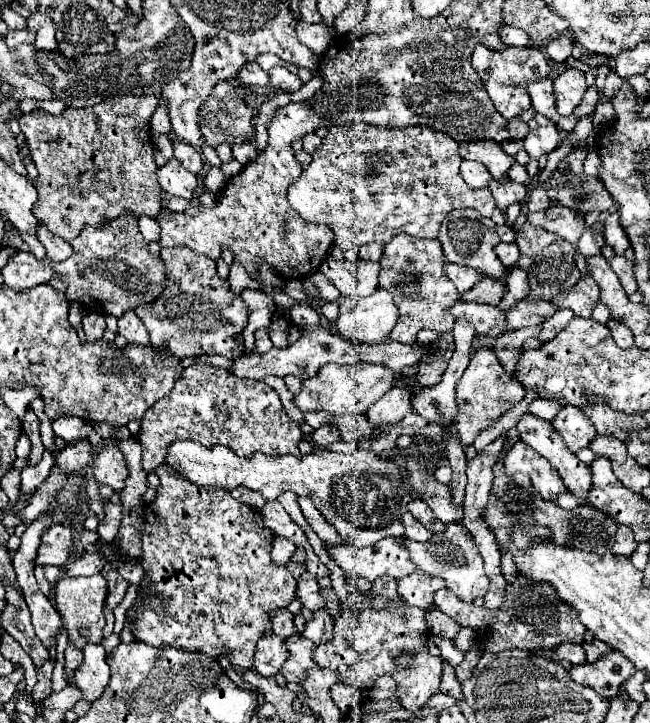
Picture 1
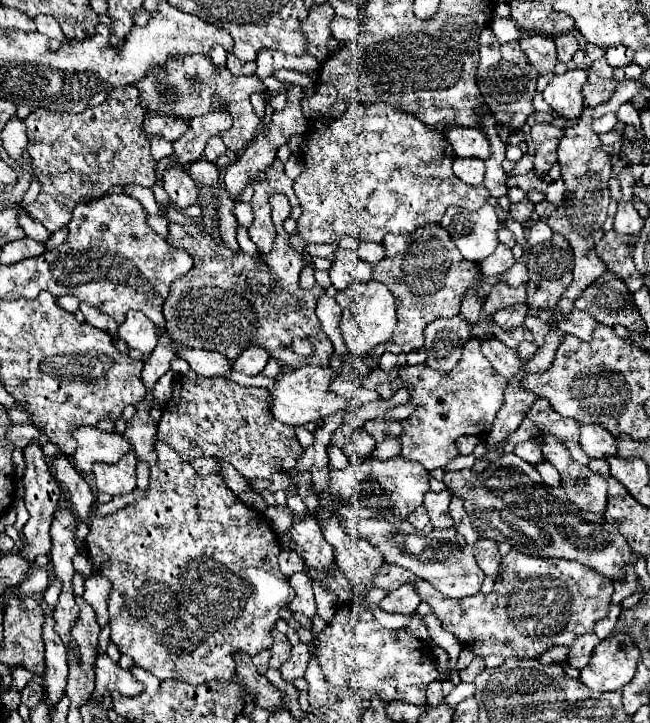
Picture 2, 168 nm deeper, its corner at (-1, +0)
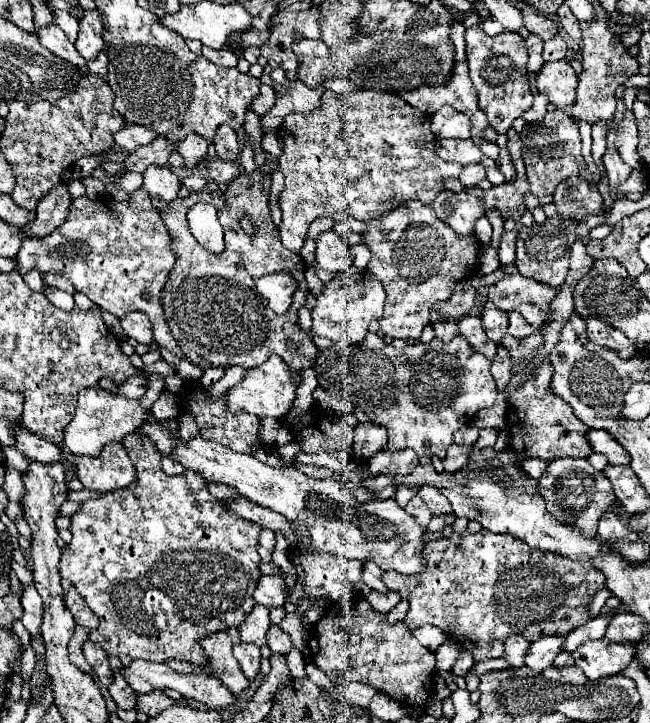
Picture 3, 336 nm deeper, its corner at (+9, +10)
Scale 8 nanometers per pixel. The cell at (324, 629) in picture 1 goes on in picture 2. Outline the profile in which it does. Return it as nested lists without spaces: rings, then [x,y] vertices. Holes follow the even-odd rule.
[[[299,644],[299,646],[293,646],[291,652],[293,652],[291,658],[289,658],[287,662],[283,662],[283,666],[279,668],[281,678],[283,678],[285,682],[289,682],[289,684],[291,684],[295,678],[301,678],[301,676],[303,676],[305,668],[307,668],[307,664],[309,664],[309,646],[307,646],[307,644]]]

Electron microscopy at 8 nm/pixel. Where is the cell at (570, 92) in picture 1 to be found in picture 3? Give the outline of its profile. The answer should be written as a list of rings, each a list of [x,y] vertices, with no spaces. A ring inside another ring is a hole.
[[[567,60],[545,62],[537,72],[537,90],[557,108],[567,108],[575,100],[577,74]]]

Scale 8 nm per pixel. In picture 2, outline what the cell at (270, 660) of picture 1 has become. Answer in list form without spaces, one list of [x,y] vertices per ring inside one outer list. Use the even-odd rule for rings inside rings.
[[[261,650],[259,654],[255,654],[255,658],[251,658],[259,674],[265,674],[265,672],[267,672],[267,668],[269,668],[269,666],[267,666],[267,664],[269,664],[269,658],[271,658],[271,652],[267,652],[267,650]]]

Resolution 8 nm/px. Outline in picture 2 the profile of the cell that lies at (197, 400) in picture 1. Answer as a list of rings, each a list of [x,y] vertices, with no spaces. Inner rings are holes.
[[[189,370],[185,376],[177,378],[173,384],[173,396],[163,408],[163,416],[159,420],[159,440],[167,442],[183,460],[191,462],[199,456],[219,456],[233,464],[245,478],[271,478],[275,472],[287,472],[293,468],[303,452],[293,426],[287,426],[269,412],[269,392],[265,388],[243,388],[225,378],[203,378]]]

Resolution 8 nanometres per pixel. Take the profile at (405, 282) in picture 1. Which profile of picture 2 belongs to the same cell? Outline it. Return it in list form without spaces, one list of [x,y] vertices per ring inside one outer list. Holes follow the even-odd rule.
[[[439,224],[423,226],[415,234],[387,234],[383,240],[385,256],[373,268],[373,280],[383,282],[397,300],[397,328],[391,342],[401,346],[405,354],[419,350],[425,342],[425,328],[437,318],[453,318],[459,314],[461,300],[479,276],[479,264],[461,258],[447,230]]]

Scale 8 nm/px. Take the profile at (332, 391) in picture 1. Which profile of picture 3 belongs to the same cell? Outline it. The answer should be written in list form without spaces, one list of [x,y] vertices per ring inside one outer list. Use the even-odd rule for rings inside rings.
[[[271,356],[261,366],[251,368],[243,378],[243,382],[239,382],[229,390],[229,410],[237,412],[245,408],[249,414],[255,414],[255,416],[281,418],[293,406],[295,396],[297,396],[297,384],[295,384],[293,370],[279,356]]]

